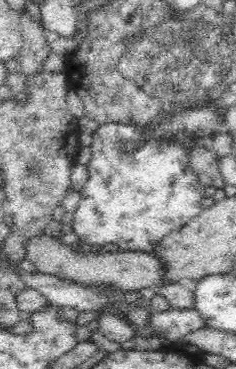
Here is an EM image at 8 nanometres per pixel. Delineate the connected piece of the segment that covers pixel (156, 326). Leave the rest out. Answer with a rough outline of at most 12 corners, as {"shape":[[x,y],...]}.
{"shape":[[194,307],[153,311],[152,335],[178,344],[205,327]]}

